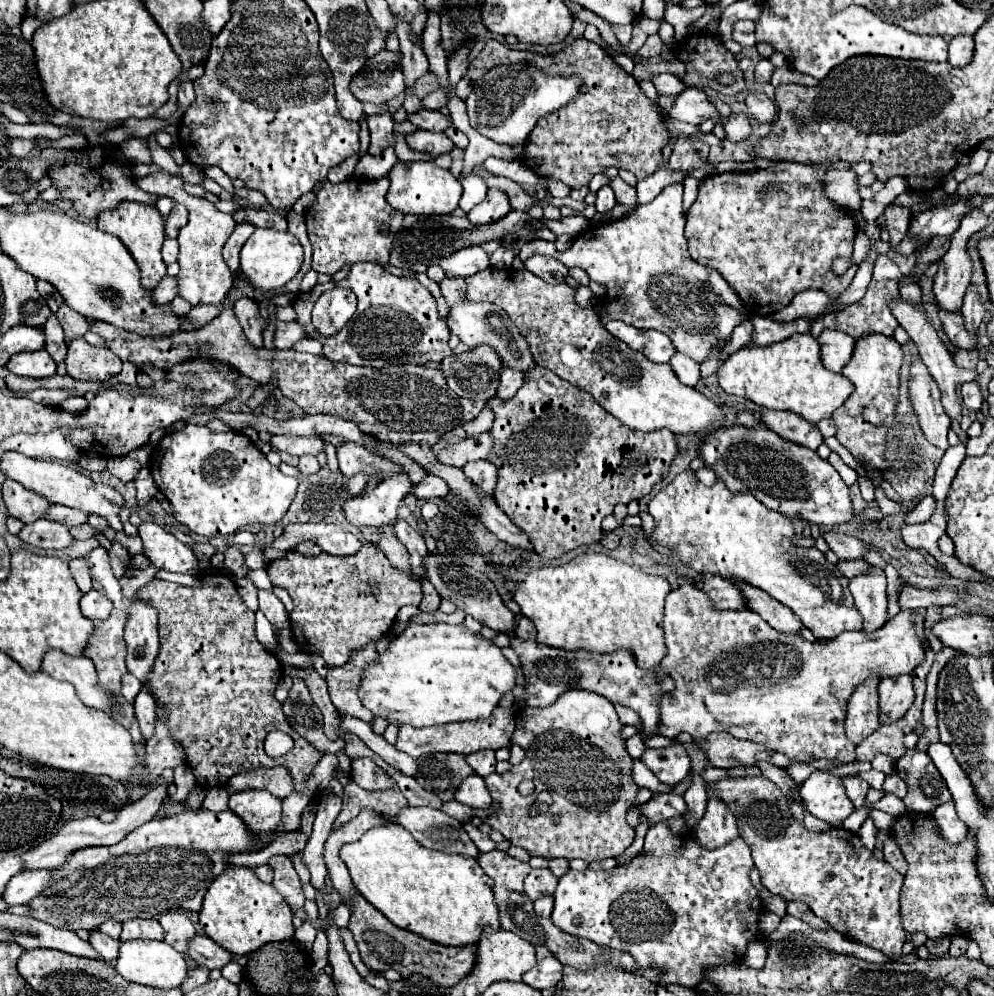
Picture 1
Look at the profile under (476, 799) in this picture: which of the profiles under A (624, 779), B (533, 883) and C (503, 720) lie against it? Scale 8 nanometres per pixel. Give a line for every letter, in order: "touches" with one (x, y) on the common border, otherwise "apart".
A: touches (488, 790)
B: apart
C: apart

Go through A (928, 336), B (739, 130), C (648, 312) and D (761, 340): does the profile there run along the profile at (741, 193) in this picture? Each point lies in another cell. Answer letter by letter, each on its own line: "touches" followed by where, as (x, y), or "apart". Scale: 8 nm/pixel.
A: apart
B: apart
C: touches (687, 245)
D: touches (760, 314)

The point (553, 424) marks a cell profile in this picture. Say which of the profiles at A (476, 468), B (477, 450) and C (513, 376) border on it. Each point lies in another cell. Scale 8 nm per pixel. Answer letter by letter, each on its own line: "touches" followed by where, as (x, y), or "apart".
A: touches (496, 472)
B: touches (494, 443)
C: touches (515, 392)

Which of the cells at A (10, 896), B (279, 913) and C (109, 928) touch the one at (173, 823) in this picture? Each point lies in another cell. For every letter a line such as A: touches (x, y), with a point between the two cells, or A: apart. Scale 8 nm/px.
A: touches (45, 888)
B: touches (210, 885)
C: touches (108, 919)

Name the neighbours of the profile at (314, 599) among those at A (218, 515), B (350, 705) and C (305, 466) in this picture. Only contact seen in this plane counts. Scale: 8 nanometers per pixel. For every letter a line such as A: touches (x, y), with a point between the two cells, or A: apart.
A: apart
B: touches (338, 666)
C: apart

